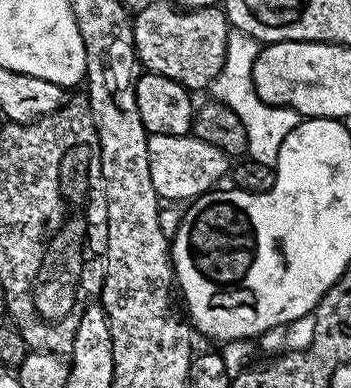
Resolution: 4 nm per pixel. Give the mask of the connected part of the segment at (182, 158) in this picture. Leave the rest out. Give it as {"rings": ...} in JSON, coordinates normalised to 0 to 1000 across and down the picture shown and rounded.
{"rings":[[[547,345],[538,351],[427,351],[422,366],[422,407],[433,438],[433,479],[444,479],[444,500],[464,518],[538,521],[584,495],[601,492],[632,451],[661,433],[658,405],[644,402],[615,376],[593,376],[593,366],[570,366]]]}

